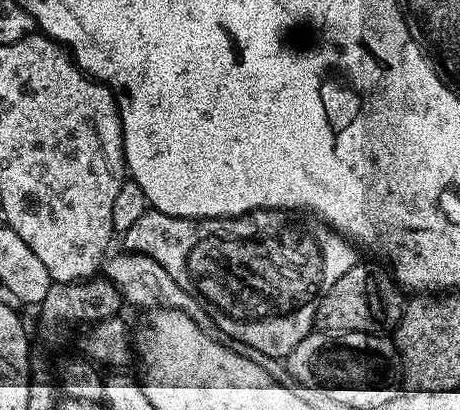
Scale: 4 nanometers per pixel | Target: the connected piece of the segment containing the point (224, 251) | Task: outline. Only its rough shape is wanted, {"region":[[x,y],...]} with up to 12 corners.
{"region":[[149,210],[154,258],[229,341],[286,358],[358,263],[316,218]]}

